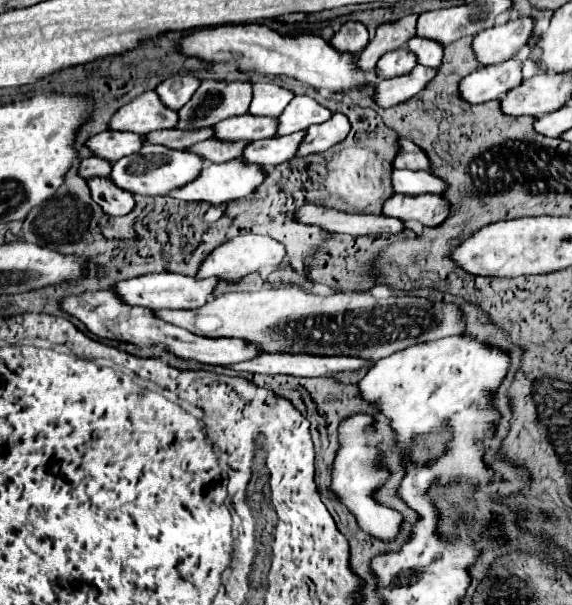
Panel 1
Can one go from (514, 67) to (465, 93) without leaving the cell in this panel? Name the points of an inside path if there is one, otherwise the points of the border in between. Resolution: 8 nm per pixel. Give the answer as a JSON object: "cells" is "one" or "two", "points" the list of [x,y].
{"cells":"one","points":[[476,87]]}

